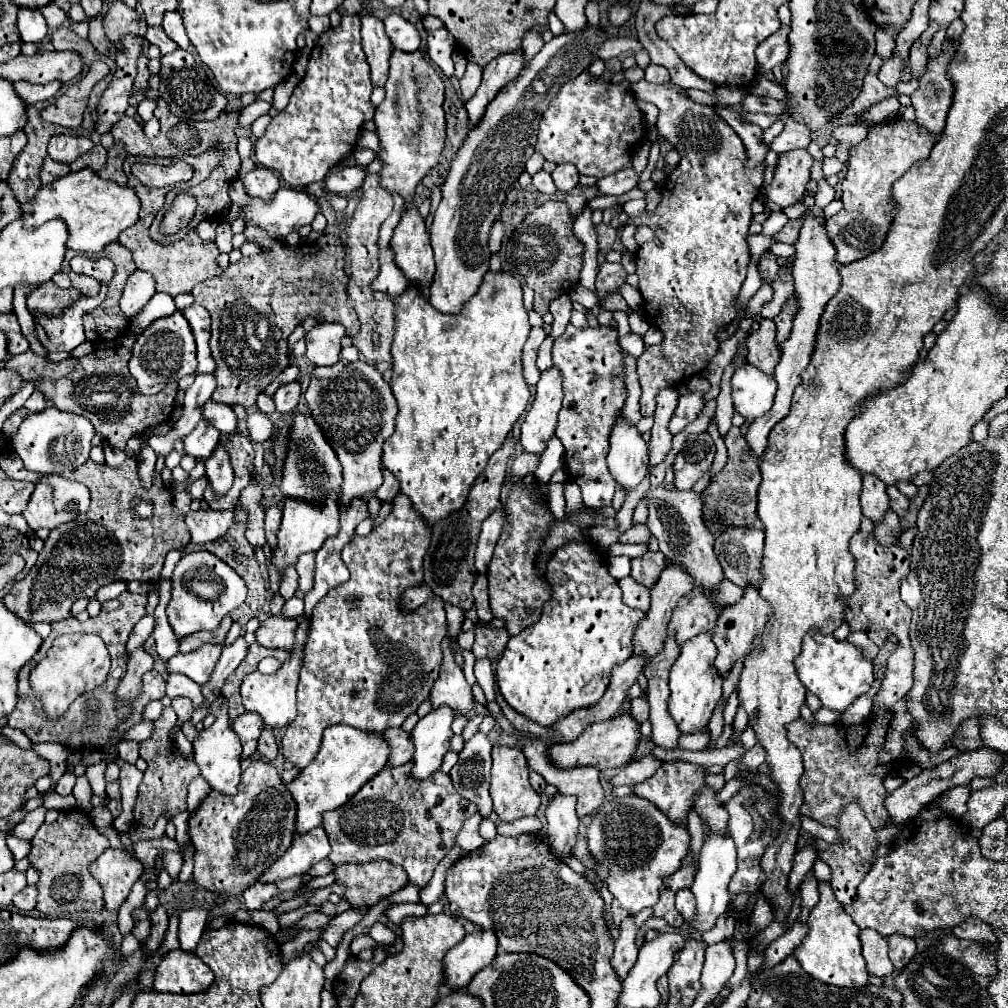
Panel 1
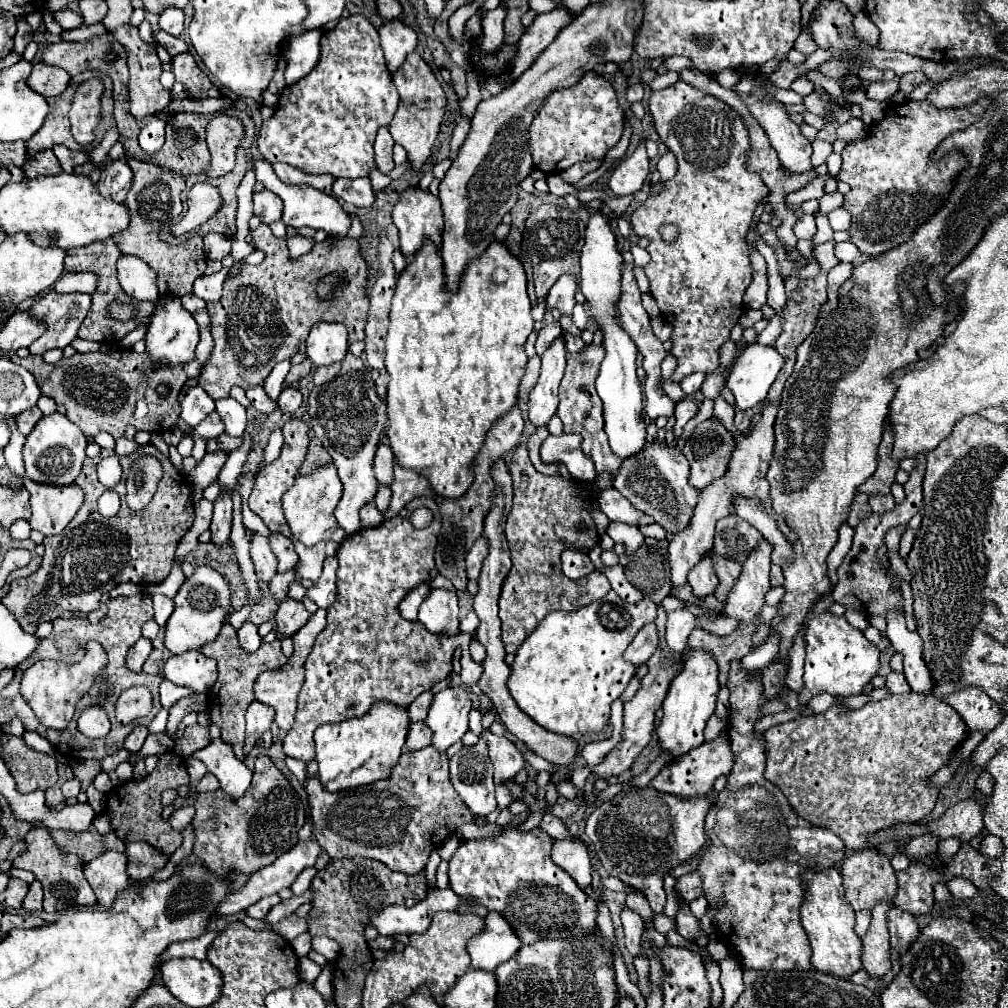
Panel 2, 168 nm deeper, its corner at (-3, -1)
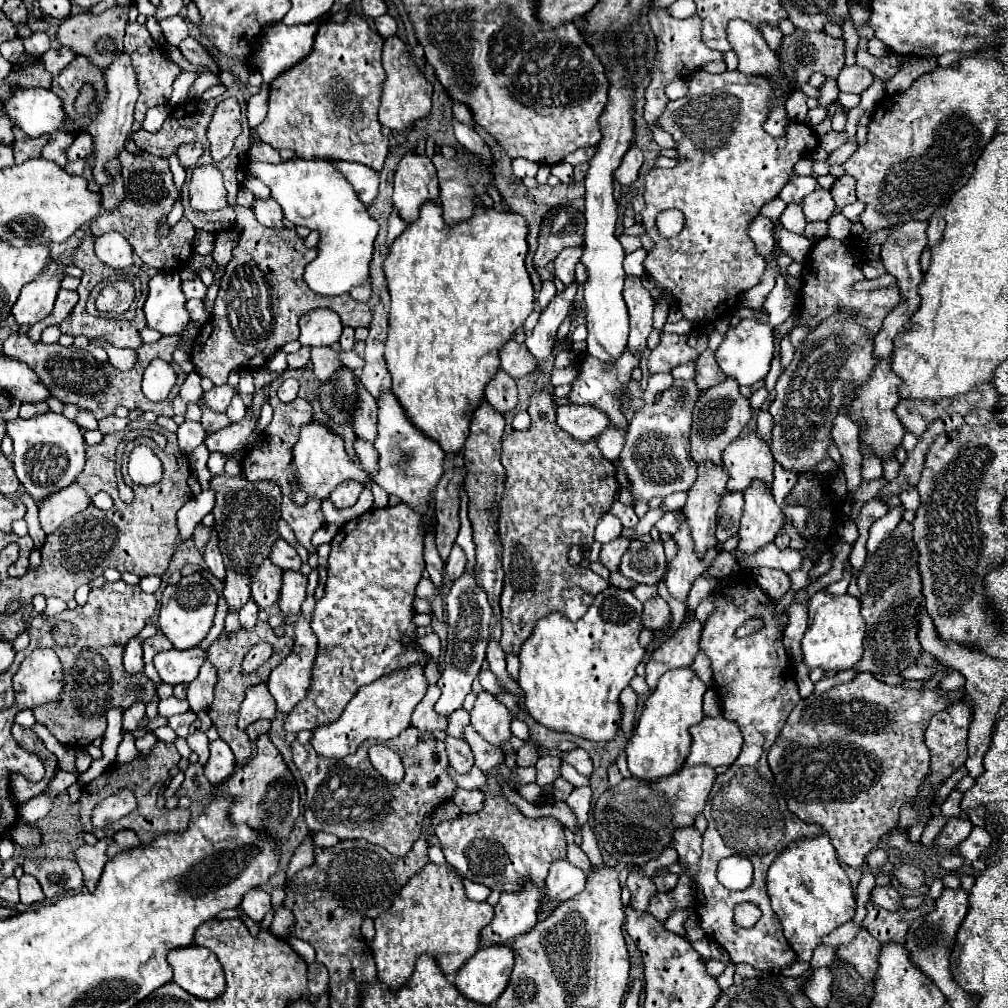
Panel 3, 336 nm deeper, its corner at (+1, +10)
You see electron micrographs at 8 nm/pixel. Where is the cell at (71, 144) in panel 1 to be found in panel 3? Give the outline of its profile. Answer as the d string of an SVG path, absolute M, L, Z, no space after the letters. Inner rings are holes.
M54 134L54 138L50 138L50 142L44 146L42 158L52 160L60 168L64 168L66 166L66 148L70 146L72 140L74 140L72 134Z

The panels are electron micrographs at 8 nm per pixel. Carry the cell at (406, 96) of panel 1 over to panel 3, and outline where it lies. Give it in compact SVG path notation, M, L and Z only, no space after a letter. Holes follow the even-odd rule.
M386 38L384 50L382 50L382 66L386 72L386 78L382 82L382 100L378 108L378 116L382 126L388 126L392 130L404 130L410 128L416 120L428 116L432 108L432 86L420 72L420 68L410 58L410 48L398 38Z

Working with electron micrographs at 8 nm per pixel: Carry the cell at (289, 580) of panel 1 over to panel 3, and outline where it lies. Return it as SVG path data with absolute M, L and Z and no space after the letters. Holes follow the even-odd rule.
M278 538L278 544L274 544L270 560L274 566L278 566L282 570L300 570L300 566L302 566L298 552L284 538Z

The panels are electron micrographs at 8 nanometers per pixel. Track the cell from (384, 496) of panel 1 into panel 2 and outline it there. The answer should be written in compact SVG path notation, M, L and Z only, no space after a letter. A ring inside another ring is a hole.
M388 443L378 445L378 453L374 457L374 473L378 481L386 487L390 487L394 481L394 463L392 461L394 461L394 455L390 451L390 445Z

